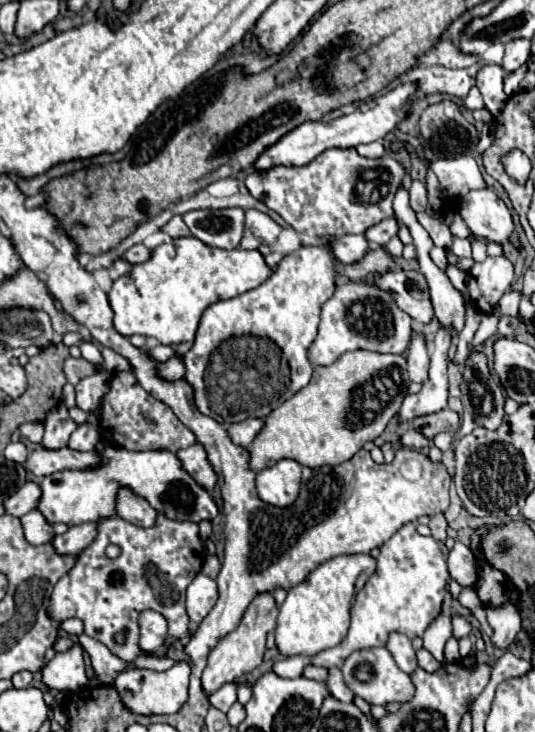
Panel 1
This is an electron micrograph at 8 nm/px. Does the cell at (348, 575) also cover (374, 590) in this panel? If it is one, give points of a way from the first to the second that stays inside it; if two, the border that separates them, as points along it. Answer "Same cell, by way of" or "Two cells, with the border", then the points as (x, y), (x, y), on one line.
Two cells, with the border (321, 651), (335, 647), (347, 636), (352, 606), (354, 605), (357, 593), (375, 574), (377, 570), (376, 558)

